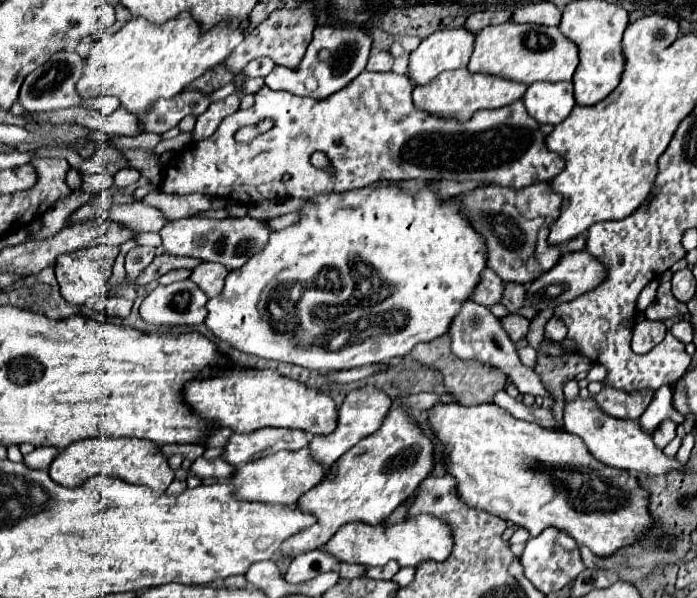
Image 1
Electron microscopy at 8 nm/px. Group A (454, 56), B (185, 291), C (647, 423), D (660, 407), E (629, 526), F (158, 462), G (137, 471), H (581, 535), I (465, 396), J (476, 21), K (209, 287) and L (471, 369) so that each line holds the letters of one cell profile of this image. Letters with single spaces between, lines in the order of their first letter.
A
B
C D
E H
F G
I L
J
K

